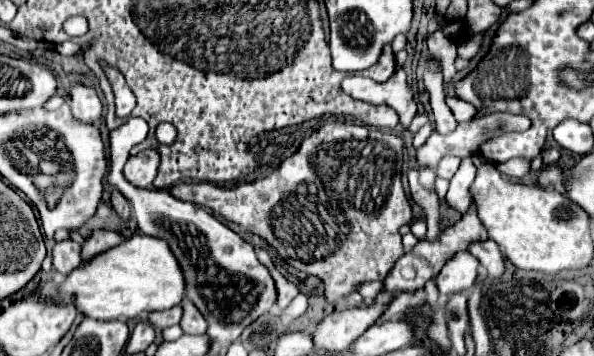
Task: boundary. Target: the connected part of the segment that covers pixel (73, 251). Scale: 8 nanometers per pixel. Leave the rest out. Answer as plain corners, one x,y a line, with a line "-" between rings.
60,241
54,245
52,259
54,259
54,269
62,275
68,275
82,263
80,245
76,241

